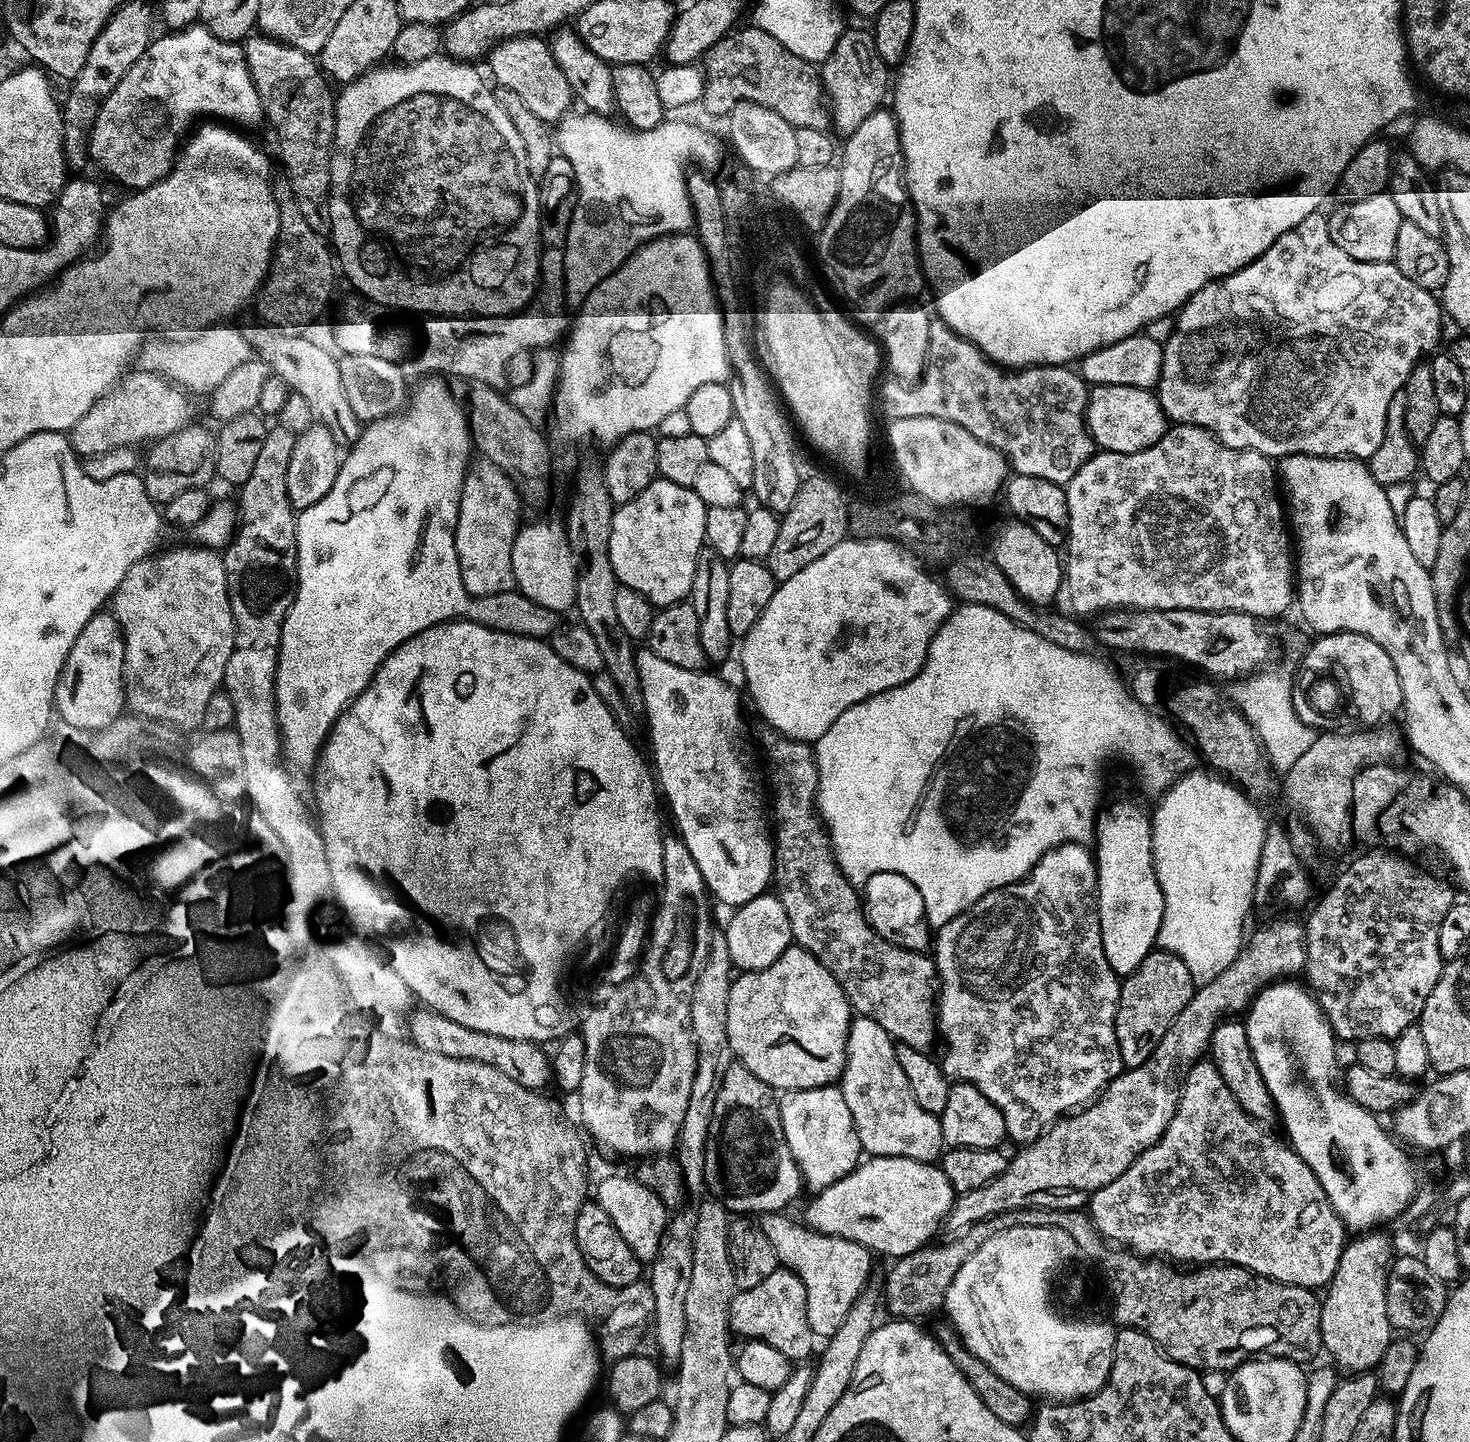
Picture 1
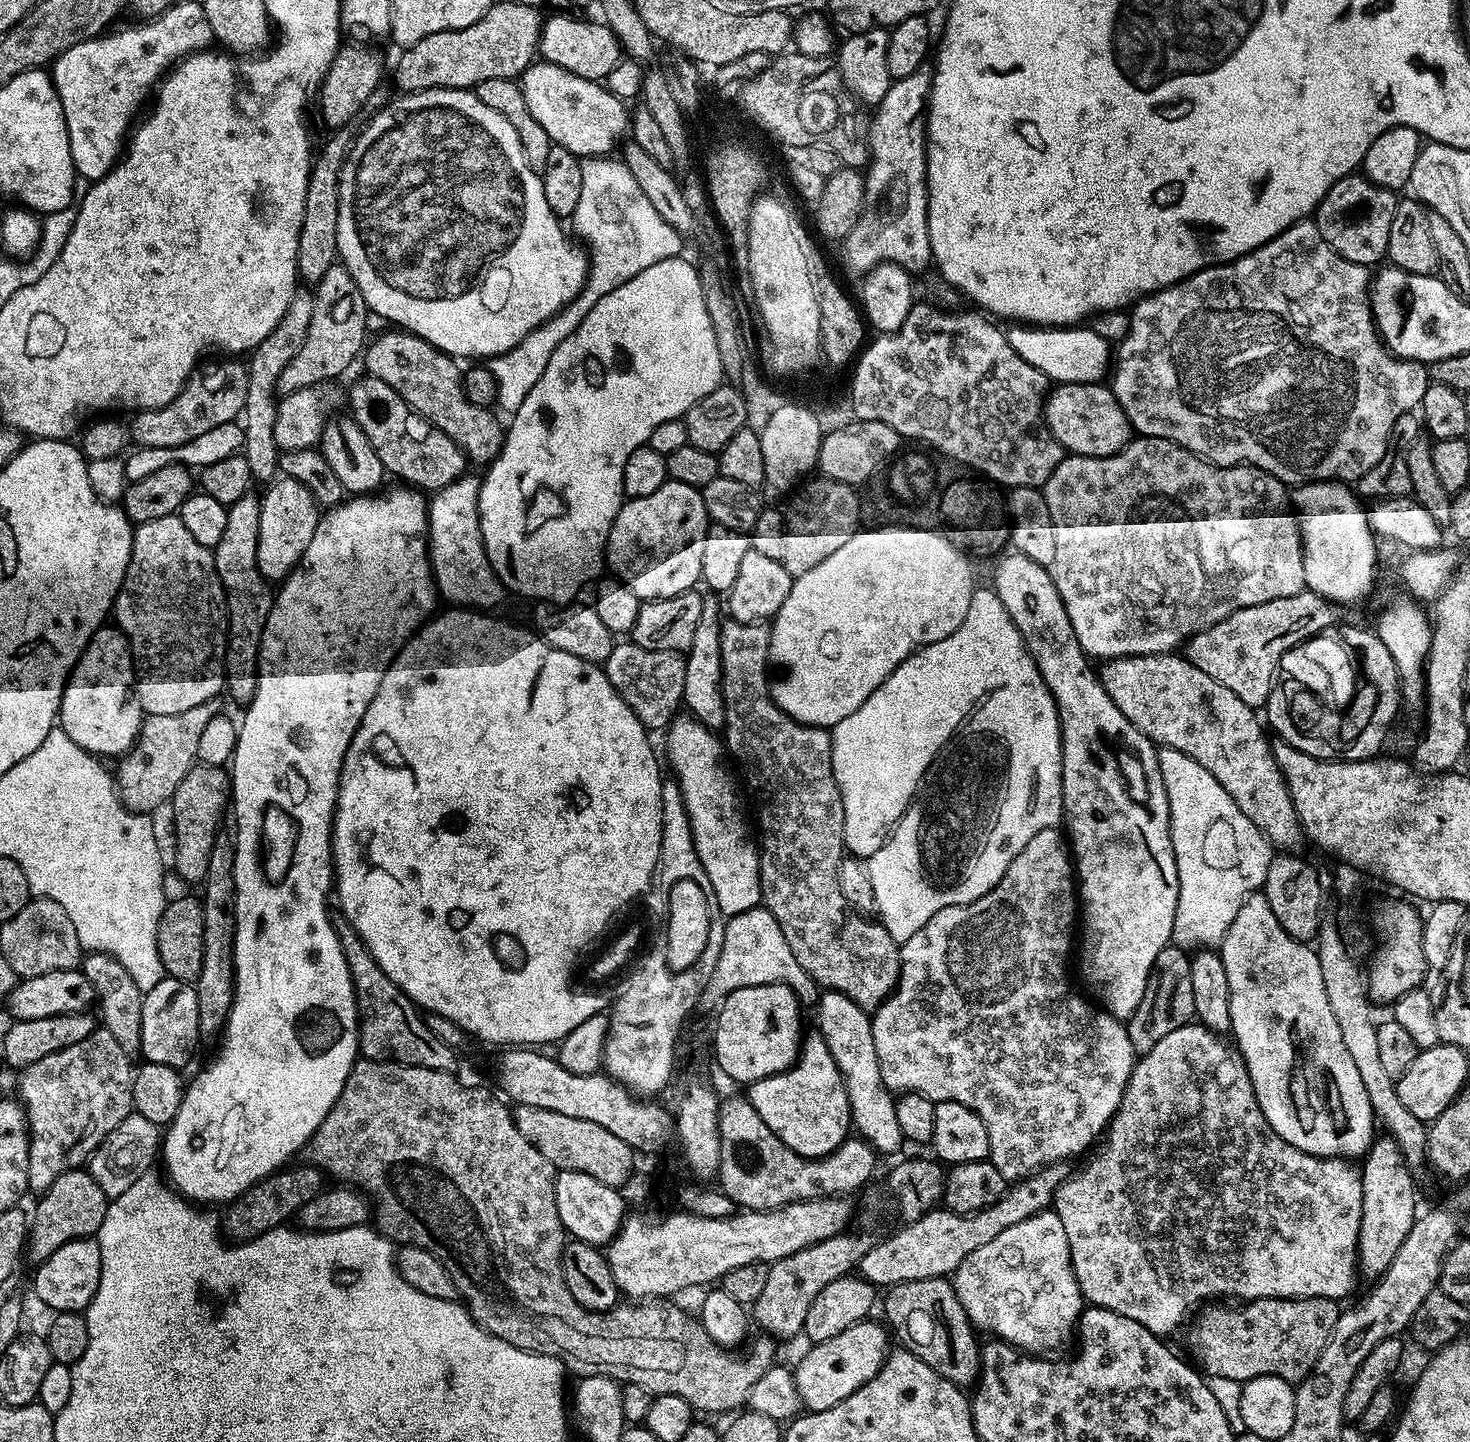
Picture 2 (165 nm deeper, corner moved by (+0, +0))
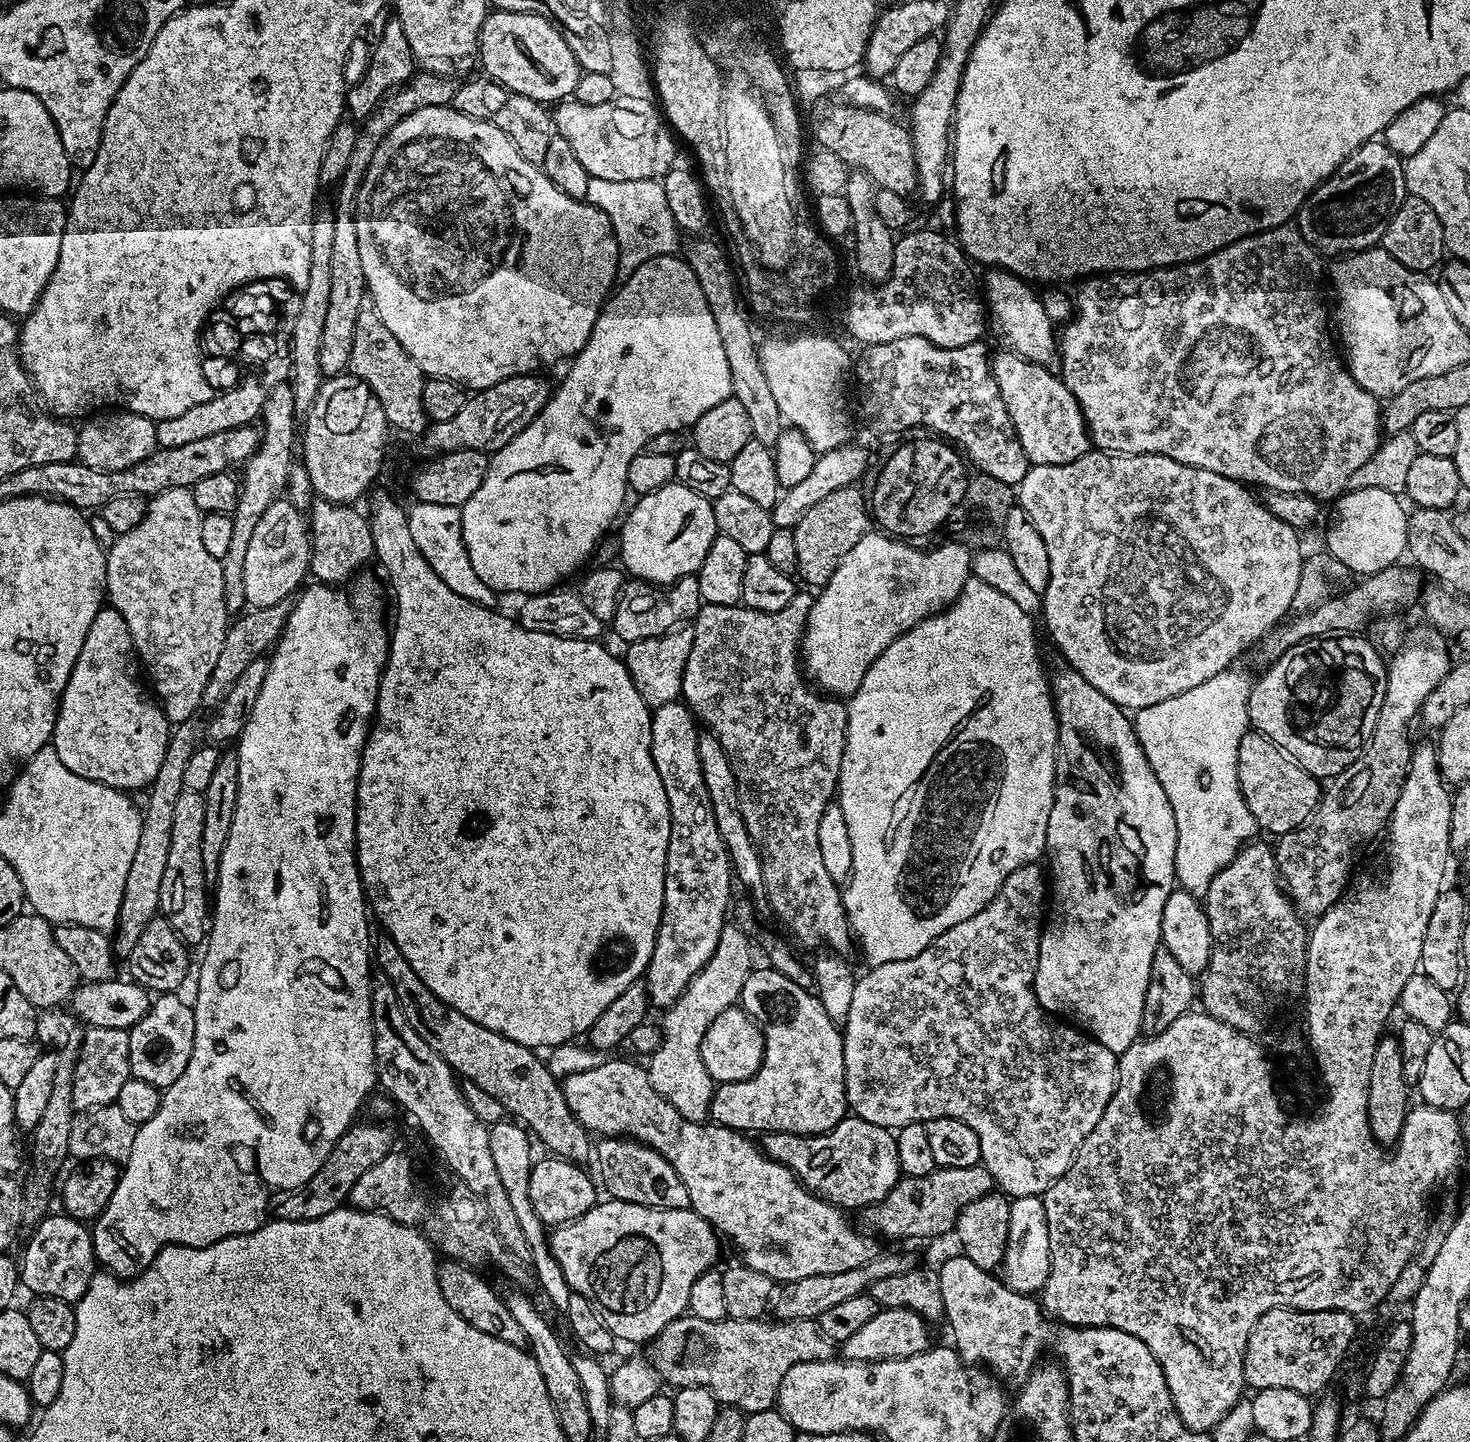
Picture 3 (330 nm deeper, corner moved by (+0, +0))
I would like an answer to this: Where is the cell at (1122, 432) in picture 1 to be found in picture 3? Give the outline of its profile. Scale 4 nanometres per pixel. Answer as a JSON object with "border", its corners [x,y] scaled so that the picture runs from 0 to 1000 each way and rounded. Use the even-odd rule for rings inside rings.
{"border":[[[680,243],[678,247],[677,245],[674,250],[682,279],[684,280],[693,307],[698,312],[700,322],[724,322],[739,315],[741,303],[735,280],[718,257],[685,243]]]}

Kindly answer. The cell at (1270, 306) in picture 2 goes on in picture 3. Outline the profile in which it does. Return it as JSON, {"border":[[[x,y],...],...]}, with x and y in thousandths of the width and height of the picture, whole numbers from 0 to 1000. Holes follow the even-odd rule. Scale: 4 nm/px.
{"border":[[[876,155],[871,155],[868,158],[865,158],[861,161],[853,161],[851,164],[845,165],[839,169],[835,169],[826,176],[818,178],[817,180],[811,180],[809,183],[799,183],[795,186],[785,186],[783,189],[758,189],[739,192],[734,198],[735,200],[731,202],[731,218],[727,224],[723,225],[722,230],[720,233],[720,253],[721,252],[720,260],[724,264],[724,267],[728,270],[728,273],[731,273],[731,276],[735,280],[742,307],[748,313],[759,313],[761,316],[788,315],[793,318],[799,318],[799,320],[804,320],[818,326],[826,326],[826,329],[831,329],[837,333],[843,333],[847,336],[854,337],[855,339],[860,338],[859,340],[863,341],[889,343],[895,345],[898,348],[901,348],[901,347],[908,347],[917,338],[917,335],[918,334],[918,331],[921,329],[921,326],[924,326],[924,323],[927,323],[932,318],[932,315],[935,315],[935,312],[939,309],[940,304],[940,280],[937,275],[933,275],[929,270],[927,270],[927,268],[924,268],[924,265],[921,265],[921,262],[918,259],[915,250],[912,248],[912,250],[909,248],[910,242],[907,241],[907,236],[905,232],[905,216],[904,214],[903,216],[901,214],[901,208],[898,206],[898,180],[899,181],[899,175],[890,171],[888,165],[886,165],[884,159],[878,155]]]}

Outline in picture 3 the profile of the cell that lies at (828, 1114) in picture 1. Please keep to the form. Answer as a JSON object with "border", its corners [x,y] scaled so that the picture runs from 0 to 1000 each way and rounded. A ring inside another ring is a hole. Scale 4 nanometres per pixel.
{"border":[[[524,670],[519,671],[512,671],[511,675],[507,678],[507,684],[505,684],[505,689],[503,690],[502,696],[503,698],[505,699],[514,707],[515,712],[517,712],[517,716],[520,718],[520,735],[518,736],[516,743],[510,748],[507,748],[505,750],[497,750],[496,752],[489,752],[485,757],[483,774],[486,779],[495,782],[499,782],[500,785],[507,786],[537,785],[537,786],[543,786],[544,788],[556,788],[560,785],[563,785],[567,781],[570,781],[570,778],[574,776],[576,772],[578,770],[577,759],[574,755],[574,719],[572,714],[570,712],[569,708],[566,707],[565,703],[562,703],[562,700],[560,699],[559,695],[556,692],[554,687],[537,681],[537,678],[535,678],[535,675],[529,675],[529,673],[527,673]]]}

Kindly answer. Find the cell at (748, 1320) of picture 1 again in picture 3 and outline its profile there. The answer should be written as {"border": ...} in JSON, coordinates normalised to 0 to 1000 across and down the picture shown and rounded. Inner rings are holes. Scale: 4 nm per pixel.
{"border":[[[669,807],[663,809],[649,809],[648,810],[637,809],[633,814],[627,814],[626,817],[613,815],[612,819],[596,835],[591,835],[587,838],[586,843],[597,858],[604,860],[631,860],[633,857],[642,857],[650,852],[652,842],[654,842],[654,836],[659,836],[665,831],[676,826],[676,822],[673,811],[671,811]]]}

